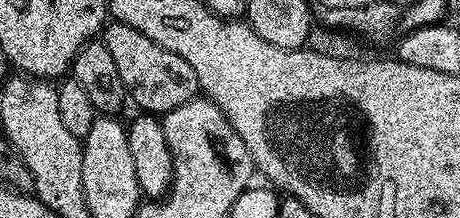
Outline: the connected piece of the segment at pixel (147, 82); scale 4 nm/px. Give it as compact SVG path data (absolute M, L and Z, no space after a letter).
M112 21L102 31L101 40L113 55L113 61L117 64L117 76L121 76L124 91L129 95L130 101L132 98L139 105L140 111L162 116L173 108L181 108L181 104L193 100L200 93L199 81L193 68L189 68L181 56L153 44L149 36L141 36L141 32Z

